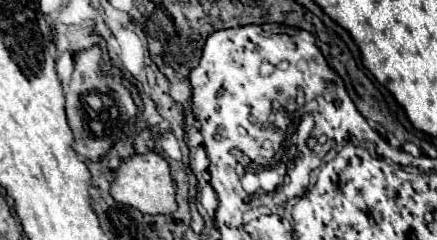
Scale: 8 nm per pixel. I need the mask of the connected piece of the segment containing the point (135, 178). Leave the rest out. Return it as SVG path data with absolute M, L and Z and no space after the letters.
M155 151L145 153L145 155L133 155L127 161L123 161L123 165L115 171L115 179L111 183L111 195L125 205L131 205L135 209L139 209L141 213L173 213L177 211L177 201L175 201L175 191L177 185L171 177L171 169L169 163Z

